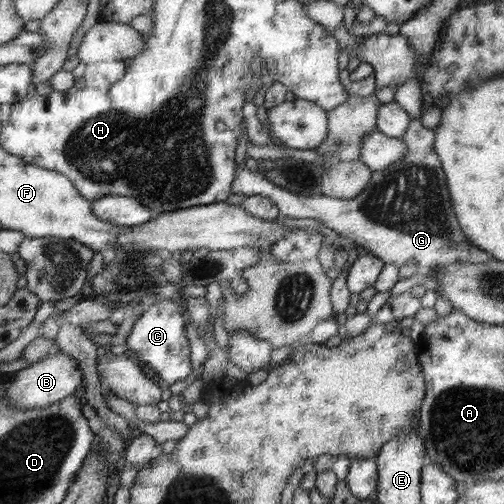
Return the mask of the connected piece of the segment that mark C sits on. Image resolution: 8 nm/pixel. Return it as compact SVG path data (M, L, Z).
M160 300L143 312L135 322L126 340L128 349L154 369L160 379L168 384L192 378L191 362L188 360L190 341L186 337L186 301Z

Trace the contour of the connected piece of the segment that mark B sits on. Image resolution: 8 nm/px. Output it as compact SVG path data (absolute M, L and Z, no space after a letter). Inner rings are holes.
M57 350L29 368L20 370L14 380L8 384L6 401L8 401L8 405L14 405L18 409L50 407L72 395L78 386L82 386L83 377L83 370L79 368L79 362L67 353Z

